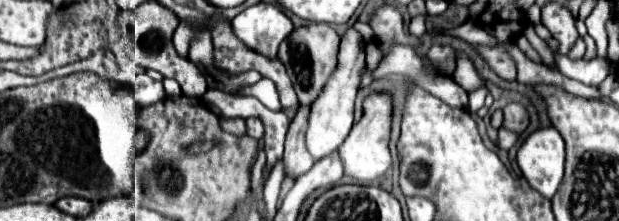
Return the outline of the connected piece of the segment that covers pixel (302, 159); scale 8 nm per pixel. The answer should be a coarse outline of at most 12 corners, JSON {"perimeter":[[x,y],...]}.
{"perimeter":[[300,107],[286,135],[286,177],[314,165],[306,151],[308,113]]}

